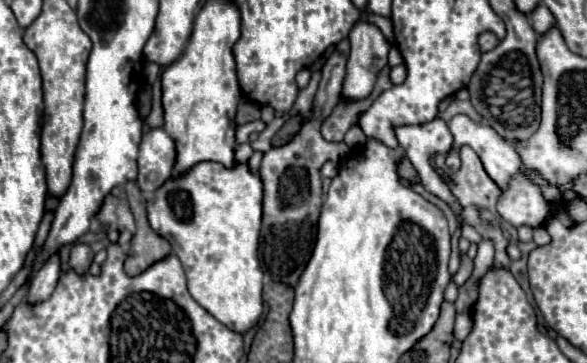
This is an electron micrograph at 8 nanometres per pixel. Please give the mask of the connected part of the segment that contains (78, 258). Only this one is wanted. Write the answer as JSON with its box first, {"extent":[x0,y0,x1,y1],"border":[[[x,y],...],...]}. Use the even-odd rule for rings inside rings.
{"extent":[69,243,93,275],"border":[[[75,243],[75,245],[71,247],[69,265],[71,265],[73,271],[77,271],[77,273],[81,273],[81,275],[87,273],[91,261],[93,261],[93,251],[91,251],[91,247],[89,247],[87,243]]]}

